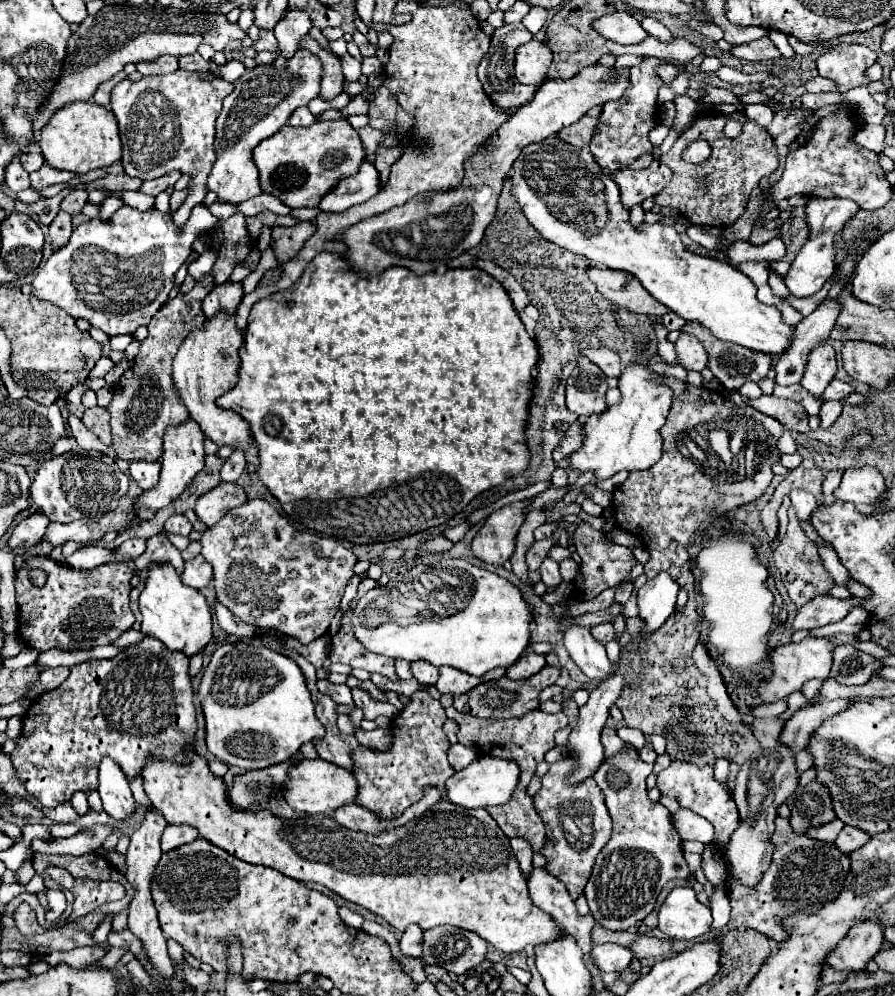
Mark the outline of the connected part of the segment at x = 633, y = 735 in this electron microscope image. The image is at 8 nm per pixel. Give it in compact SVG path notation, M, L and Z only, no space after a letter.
M622 727L617 730L618 736L627 743L632 744L637 750L642 749L645 744L645 737L639 729Z

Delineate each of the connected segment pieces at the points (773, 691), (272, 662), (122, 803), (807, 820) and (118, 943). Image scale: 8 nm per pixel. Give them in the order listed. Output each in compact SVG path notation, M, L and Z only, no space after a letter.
M830 635L830 637L806 637L804 641L800 643L788 643L788 645L780 645L772 651L772 665L774 665L774 671L772 671L772 677L762 683L762 691L760 693L760 699L764 703L772 703L772 701L778 701L778 699L784 699L788 697L790 693L794 691L800 691L804 687L806 681L810 679L822 679L826 681L828 679L828 673L830 673L830 667L832 667L832 653L836 647L840 645L850 645L850 643L860 643L856 635Z
M250 639L226 643L214 651L202 675L198 699L204 709L208 751L244 771L282 763L306 741L324 735L300 667Z
M104 757L100 761L100 777L98 777L98 793L104 805L104 811L114 819L124 819L134 811L134 797L130 791L130 783L124 777L122 769L116 767L112 757Z
M810 767L800 775L800 785L786 805L792 809L790 825L796 833L806 833L808 827L836 819L830 789L816 779L816 767Z
M128 929L122 931L122 933L110 933L108 935L108 943L114 949L124 949L124 951L132 951L134 955L142 955L140 941Z

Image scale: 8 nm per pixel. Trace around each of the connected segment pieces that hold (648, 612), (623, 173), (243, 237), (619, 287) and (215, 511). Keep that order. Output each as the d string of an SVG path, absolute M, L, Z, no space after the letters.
M658 573L636 593L640 607L638 615L646 621L648 633L656 631L674 613L678 589L680 585L676 579L672 579L668 573Z
M654 159L648 169L620 169L610 177L620 187L624 207L632 209L632 205L642 203L648 195L662 191L672 179L672 171L664 163Z
M236 213L228 219L222 219L220 227L224 231L224 243L222 243L222 249L218 251L218 259L216 259L214 269L212 269L216 285L222 285L230 277L236 261L242 261L250 251L248 249L250 247L248 233L244 227L242 213Z
M588 267L586 275L596 285L596 289L614 305L620 305L632 313L644 313L652 317L662 317L664 313L668 313L664 305L648 297L648 291L636 281L636 277L632 277L632 273Z
M222 481L212 491L198 497L196 515L206 527L210 527L222 519L220 515L230 511L232 507L244 505L246 501L248 501L246 491L238 483L224 483Z

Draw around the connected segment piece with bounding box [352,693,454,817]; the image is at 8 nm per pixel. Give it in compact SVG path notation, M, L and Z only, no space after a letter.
M416 693L410 701L412 705L406 711L400 711L392 721L392 745L388 751L372 751L366 747L358 747L352 753L354 759L354 777L358 781L358 797L356 803L364 805L382 817L398 817L420 801L422 789L432 785L442 793L442 801L446 799L444 781L454 773L452 765L446 759L446 751L450 747L448 737L442 731L446 721L446 711L440 713L440 703L426 693Z

